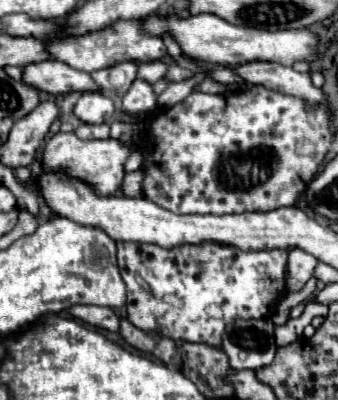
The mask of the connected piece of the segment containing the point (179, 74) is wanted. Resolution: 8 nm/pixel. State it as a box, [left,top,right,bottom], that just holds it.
[166,66,194,82]

